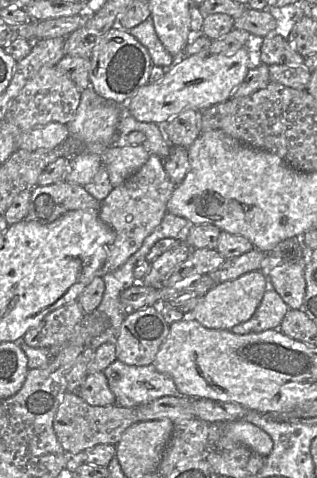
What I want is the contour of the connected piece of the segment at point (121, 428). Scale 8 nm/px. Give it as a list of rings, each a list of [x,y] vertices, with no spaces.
[[[66,391],[54,416],[53,429],[65,452],[78,453],[97,444],[117,445],[122,433],[138,422],[137,409],[138,407],[129,408],[116,404],[92,406],[76,392]]]

